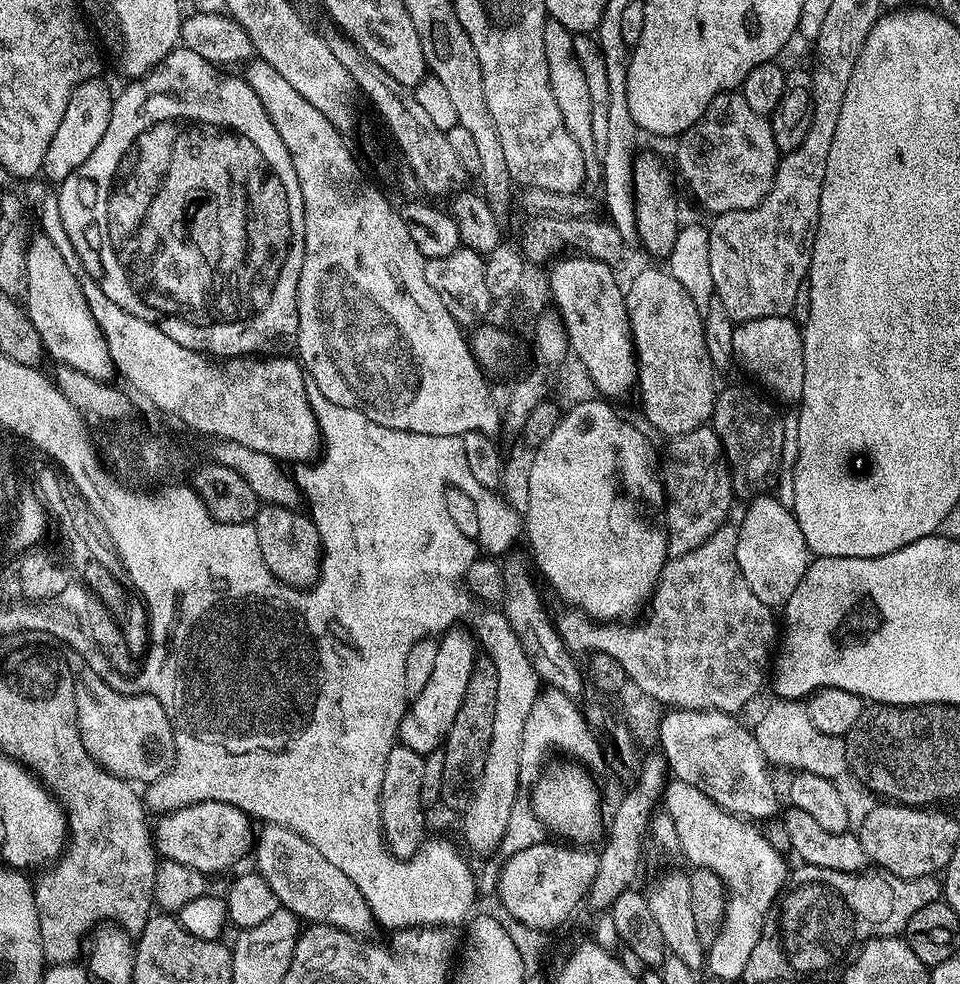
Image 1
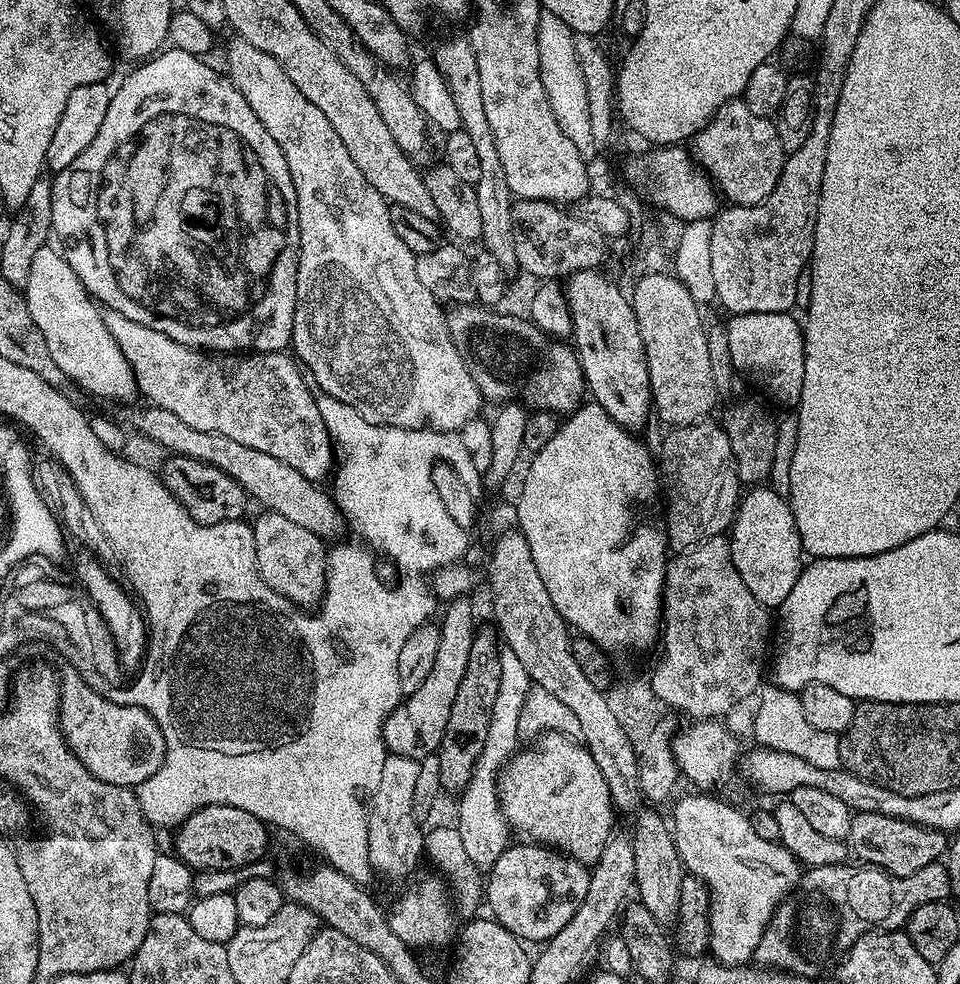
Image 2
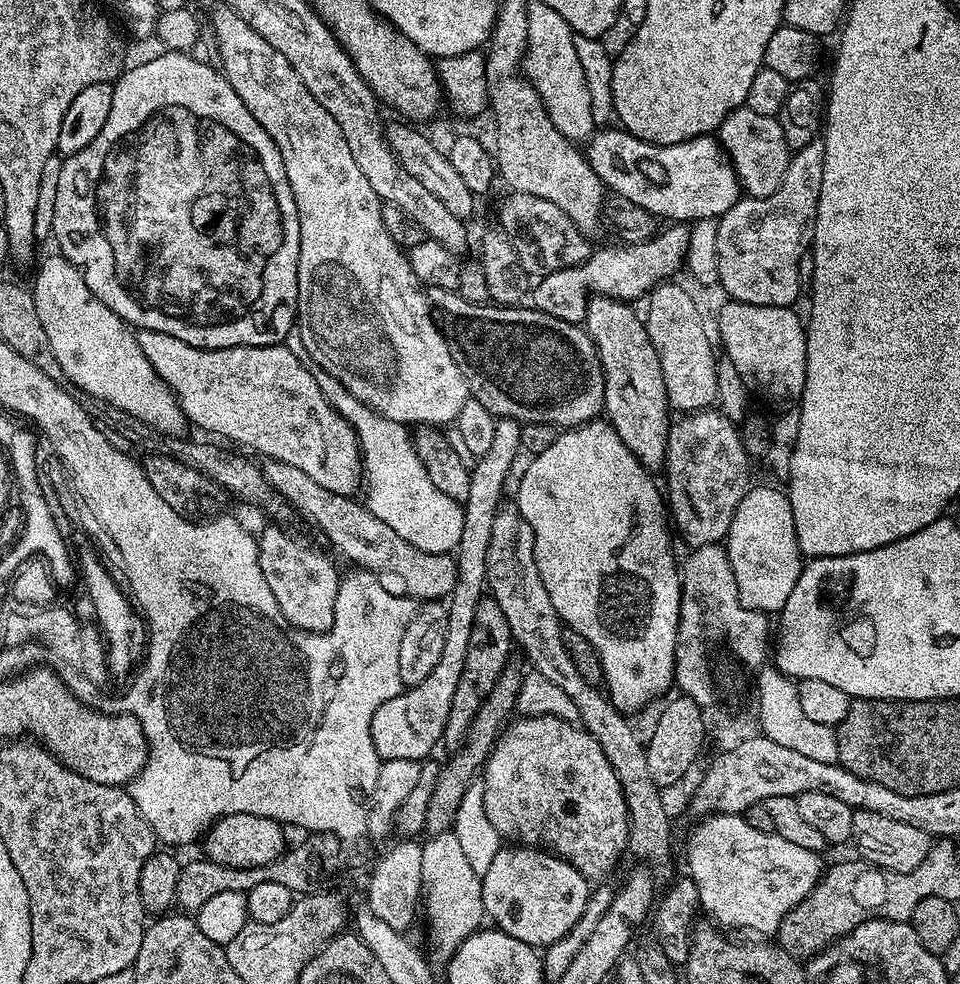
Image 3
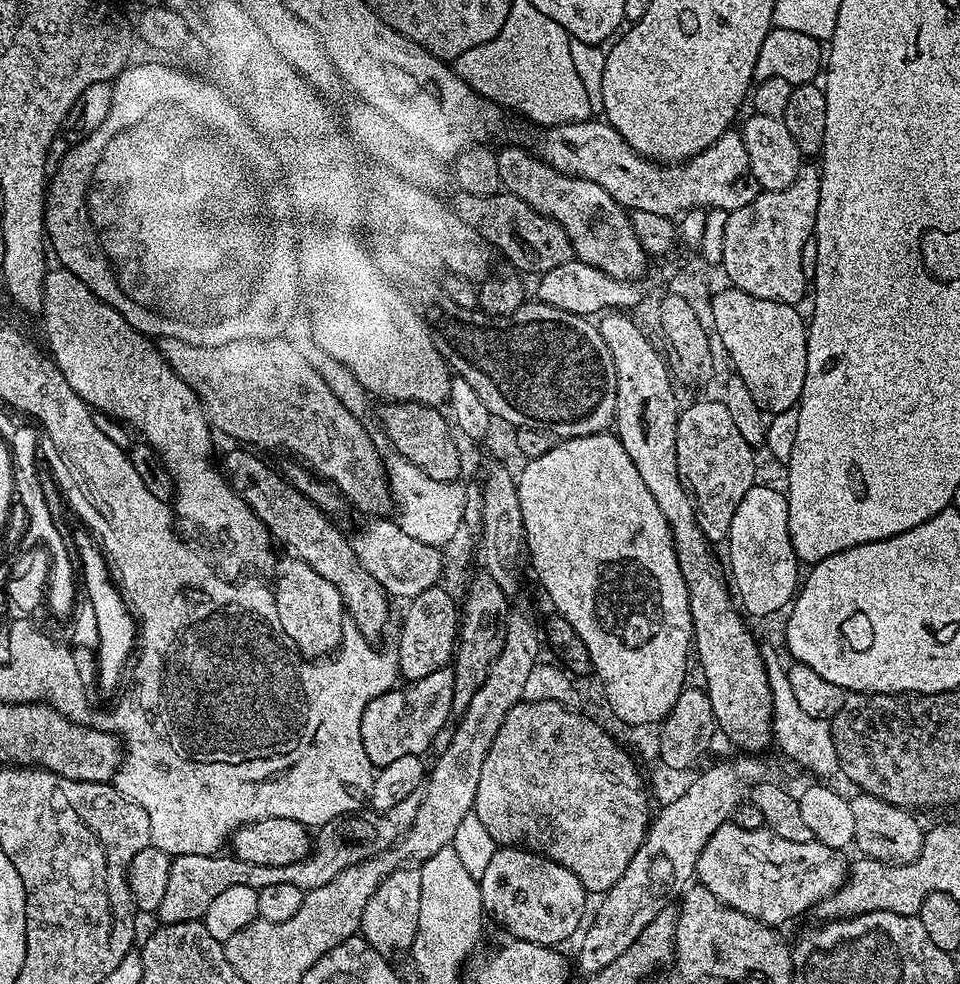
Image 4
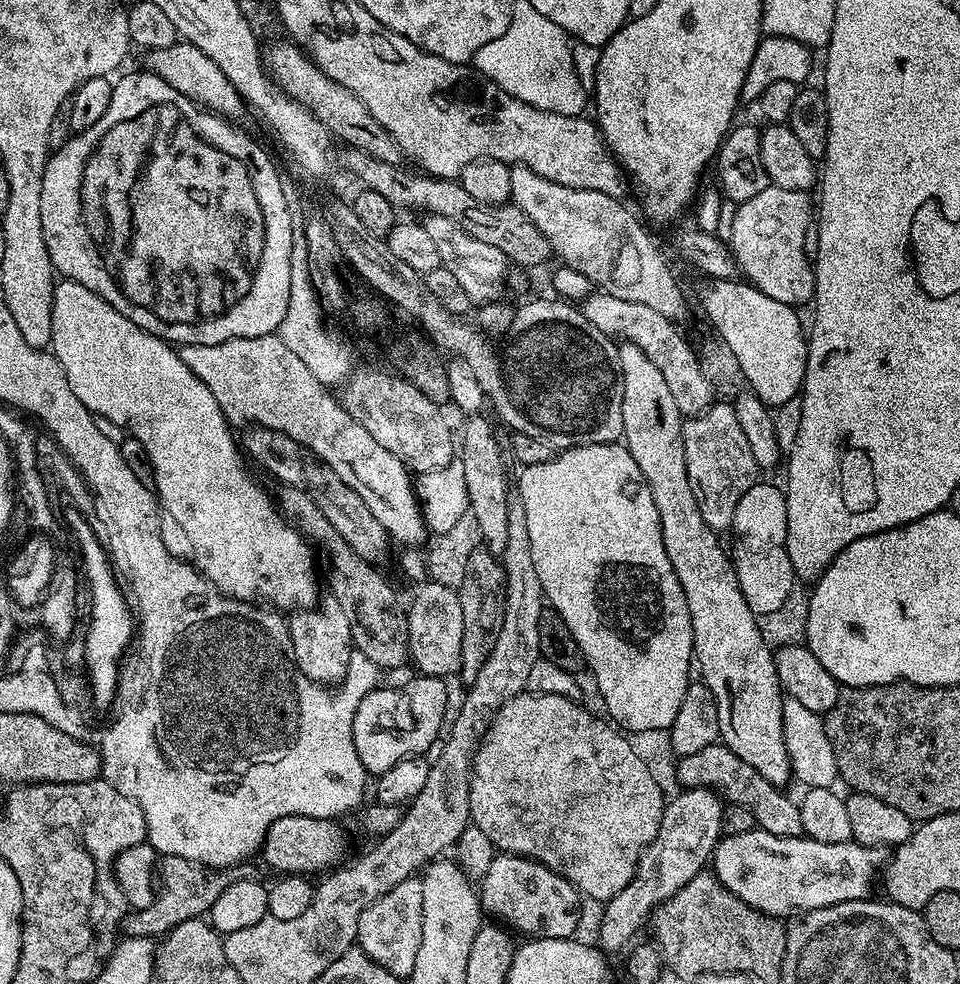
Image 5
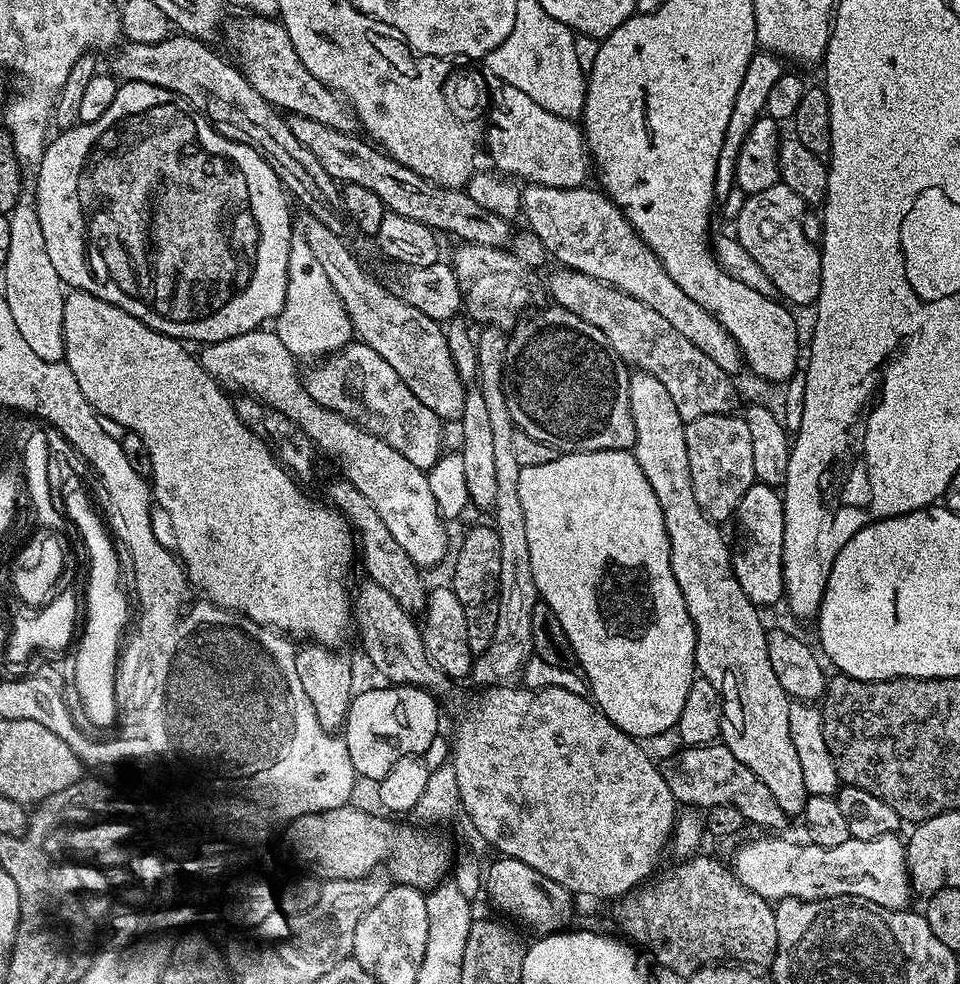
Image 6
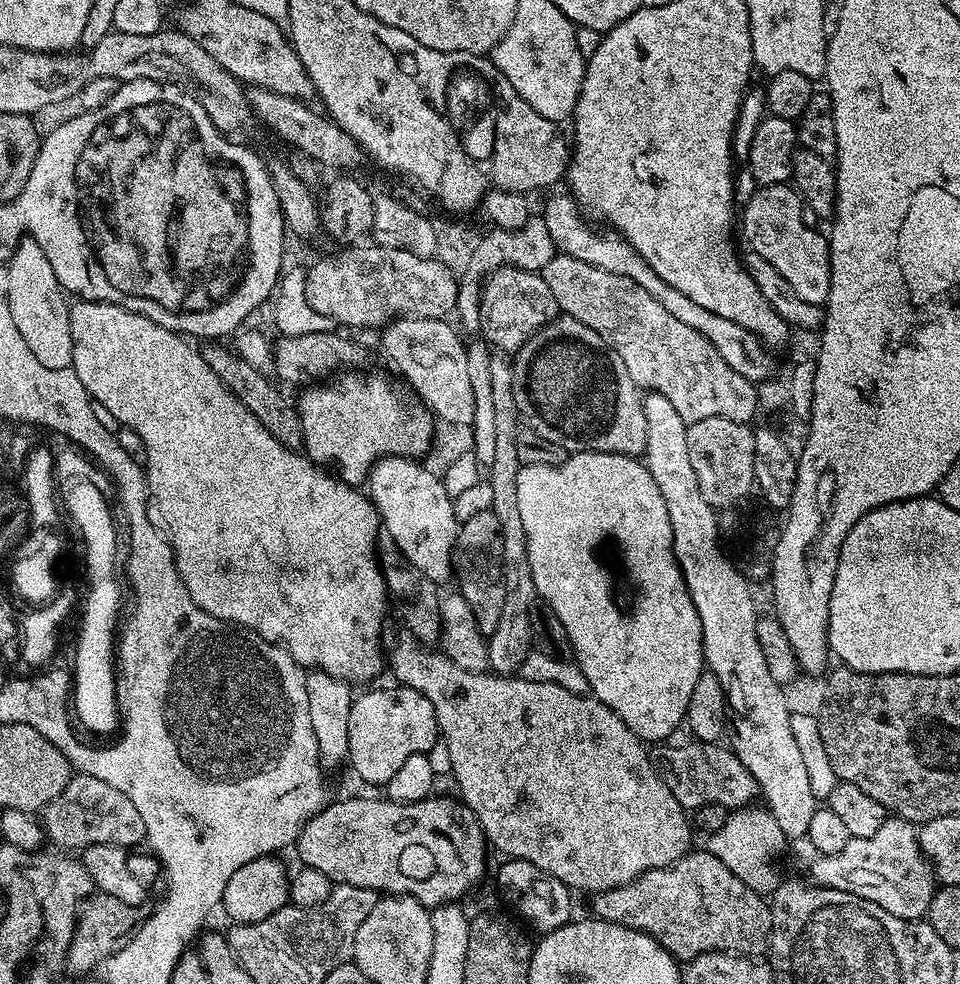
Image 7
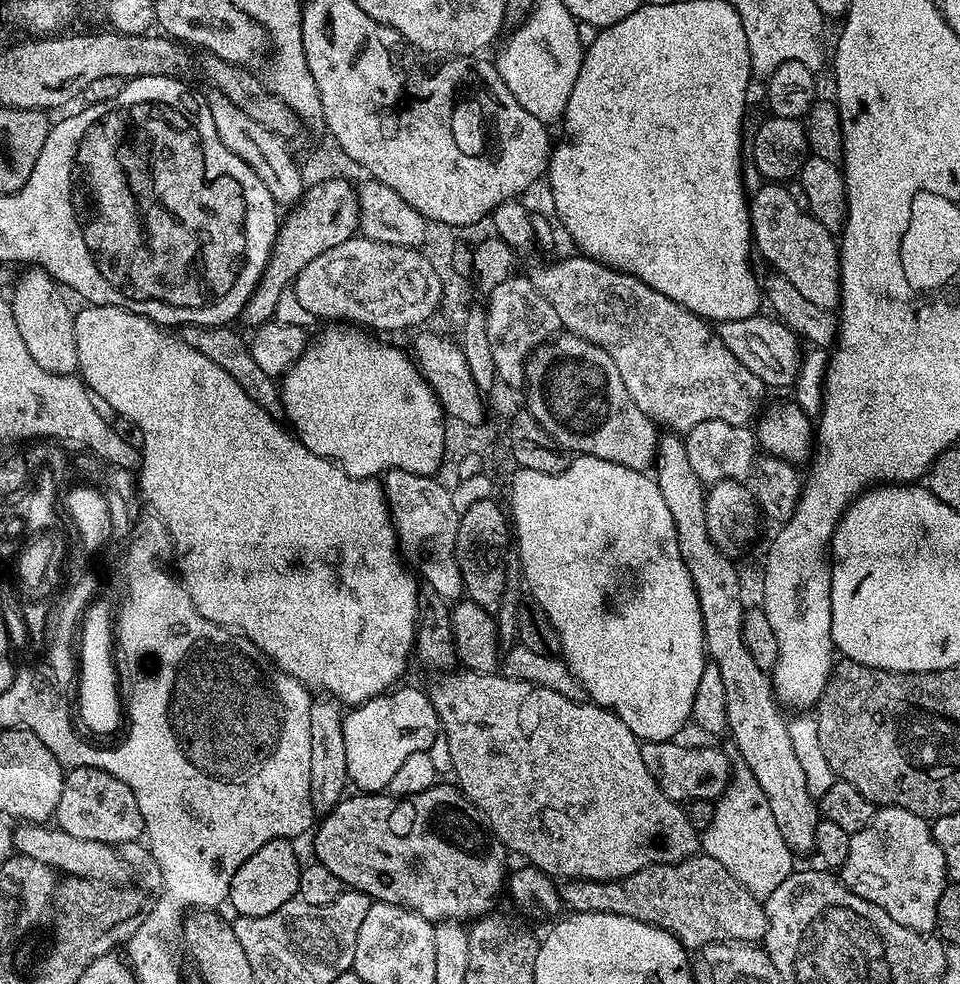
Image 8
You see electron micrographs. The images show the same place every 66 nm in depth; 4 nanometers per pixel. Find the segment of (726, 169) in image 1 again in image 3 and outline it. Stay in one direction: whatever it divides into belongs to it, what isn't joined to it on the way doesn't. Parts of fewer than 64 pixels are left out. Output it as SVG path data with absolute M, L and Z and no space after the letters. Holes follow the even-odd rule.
M746 106L735 108L721 122L718 139L732 161L732 168L740 180L741 189L749 197L769 196L774 194L774 190L778 190L788 169L790 149L786 142L786 134L782 134L782 126L776 116L754 114L754 110Z

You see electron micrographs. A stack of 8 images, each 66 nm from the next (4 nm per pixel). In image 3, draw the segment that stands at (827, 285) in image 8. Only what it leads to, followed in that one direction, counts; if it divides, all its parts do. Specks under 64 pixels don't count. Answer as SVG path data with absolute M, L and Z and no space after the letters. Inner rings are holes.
M817 138L810 142L810 146L802 146L791 153L788 161L788 169L774 194L769 196L753 196L751 198L742 198L726 214L720 217L718 221L718 274L720 275L718 283L725 288L729 297L738 302L746 302L750 306L778 306L786 308L795 305L795 300L802 296L798 282L798 262L801 261L802 254L809 251L812 242L812 231L816 225L816 211L818 210L818 194L822 190L822 162L824 161L824 141Z

